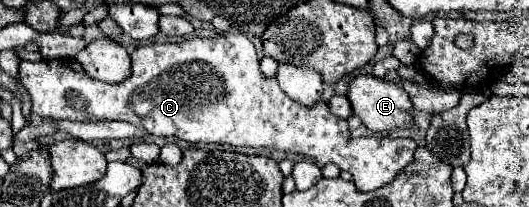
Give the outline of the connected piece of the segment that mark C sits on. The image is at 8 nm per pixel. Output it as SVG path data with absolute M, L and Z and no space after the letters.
M223 33L217 37L193 37L183 43L151 43L141 45L131 55L131 75L117 83L105 83L91 79L75 59L55 61L21 61L19 77L31 97L31 111L47 119L69 121L127 121L143 125L147 133L161 137L175 137L189 143L229 143L235 147L265 147L287 153L301 153L311 157L319 169L327 163L335 163L341 171L349 171L357 189L373 191L393 181L393 177L411 163L417 149L413 139L391 137L359 137L351 139L345 119L333 115L323 101L307 107L291 99L277 83L275 77L265 77L259 69L259 57L253 43L243 33Z

